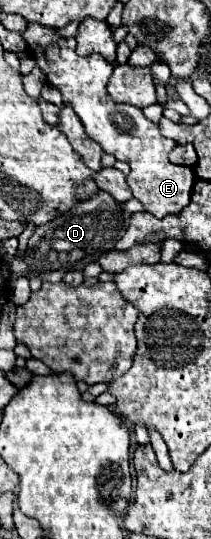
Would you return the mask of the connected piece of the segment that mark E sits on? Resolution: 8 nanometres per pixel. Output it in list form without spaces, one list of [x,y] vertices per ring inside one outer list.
[[[28,23],[22,39],[26,41],[48,83],[62,93],[62,103],[72,107],[74,113],[80,117],[88,137],[96,141],[104,153],[112,153],[118,161],[126,161],[130,165],[130,175],[126,177],[126,181],[134,197],[146,207],[146,211],[158,219],[170,213],[180,213],[182,207],[190,203],[194,173],[190,167],[172,165],[168,161],[168,153],[176,147],[176,143],[162,137],[158,125],[148,121],[142,115],[142,109],[128,103],[116,103],[112,101],[112,97],[108,97],[106,85],[114,65],[110,65],[98,53],[80,57],[76,53],[74,37],[62,37],[58,35],[58,31],[46,25]]]

